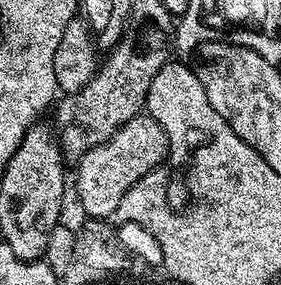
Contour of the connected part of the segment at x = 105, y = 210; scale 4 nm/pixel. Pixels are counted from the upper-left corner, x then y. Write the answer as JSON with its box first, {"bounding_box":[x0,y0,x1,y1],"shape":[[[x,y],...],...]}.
{"bounding_box":[77,114,169,218],"shape":[[[147,114],[131,118],[107,142],[87,150],[77,161],[77,196],[81,199],[81,208],[89,218],[109,218],[114,215],[123,202],[123,194],[131,190],[139,178],[151,174],[164,162],[169,153],[167,134],[157,120]]]}

